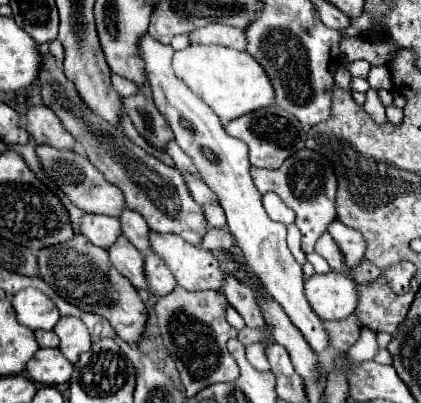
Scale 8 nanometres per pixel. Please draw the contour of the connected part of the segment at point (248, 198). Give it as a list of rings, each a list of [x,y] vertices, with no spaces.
[[[146,35],[140,41],[140,53],[146,61],[146,77],[150,79],[158,111],[168,119],[176,143],[194,161],[194,167],[202,175],[204,183],[218,195],[220,205],[226,211],[228,229],[236,239],[240,251],[244,253],[250,269],[256,273],[264,289],[282,305],[292,323],[302,331],[308,345],[316,353],[322,353],[330,347],[330,337],[322,327],[322,319],[318,319],[304,295],[302,267],[296,263],[294,255],[290,255],[290,249],[286,245],[286,227],[282,223],[272,221],[262,207],[262,195],[254,187],[254,181],[250,177],[248,147],[242,141],[230,137],[222,127],[218,115],[214,115],[214,111],[210,111],[210,107],[206,107],[206,103],[202,103],[202,99],[198,99],[198,95],[194,95],[186,87],[186,83],[182,83],[174,75],[174,49],[170,45],[162,45],[150,35]]]

